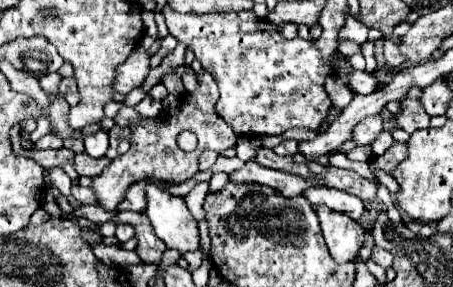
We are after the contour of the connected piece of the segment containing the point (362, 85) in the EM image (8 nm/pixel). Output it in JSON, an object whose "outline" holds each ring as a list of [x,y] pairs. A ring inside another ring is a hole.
{"outline":[[[355,70],[355,72],[349,74],[349,82],[351,82],[351,88],[355,92],[359,92],[359,94],[371,94],[371,92],[375,92],[379,88],[379,80],[377,80],[375,72],[369,74],[369,72]]]}

